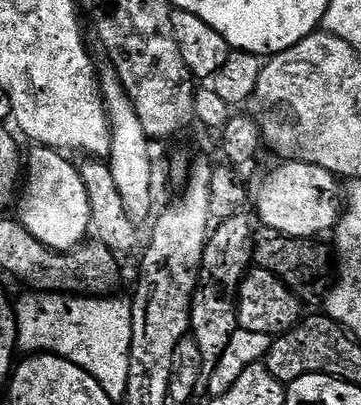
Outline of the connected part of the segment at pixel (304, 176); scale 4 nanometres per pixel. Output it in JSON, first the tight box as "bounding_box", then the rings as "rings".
{"bounding_box":[257,160,343,239],"rings":[[[285,160],[277,165],[281,166],[275,167],[257,186],[257,218],[266,226],[266,231],[281,234],[284,238],[299,239],[328,235],[337,225],[343,209],[343,186],[337,175],[327,172],[327,168],[306,162]]]}

